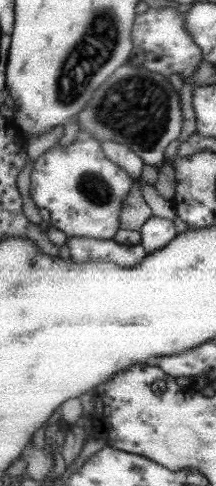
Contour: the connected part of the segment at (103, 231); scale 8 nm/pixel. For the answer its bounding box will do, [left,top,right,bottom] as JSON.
[31,135,136,240]

